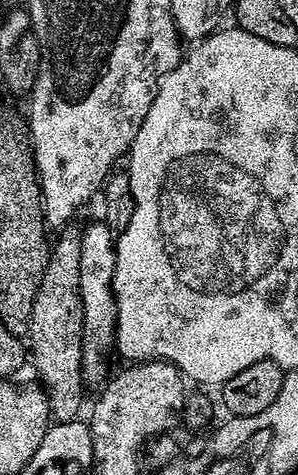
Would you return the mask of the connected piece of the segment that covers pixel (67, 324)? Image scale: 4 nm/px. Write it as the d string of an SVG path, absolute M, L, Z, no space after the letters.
M78 229L62 231L63 238L54 239L49 250L45 276L41 276L41 288L33 300L31 328L29 331L29 358L35 361L38 381L47 392L51 413L55 422L73 422L83 410L83 305L81 304L81 238Z

